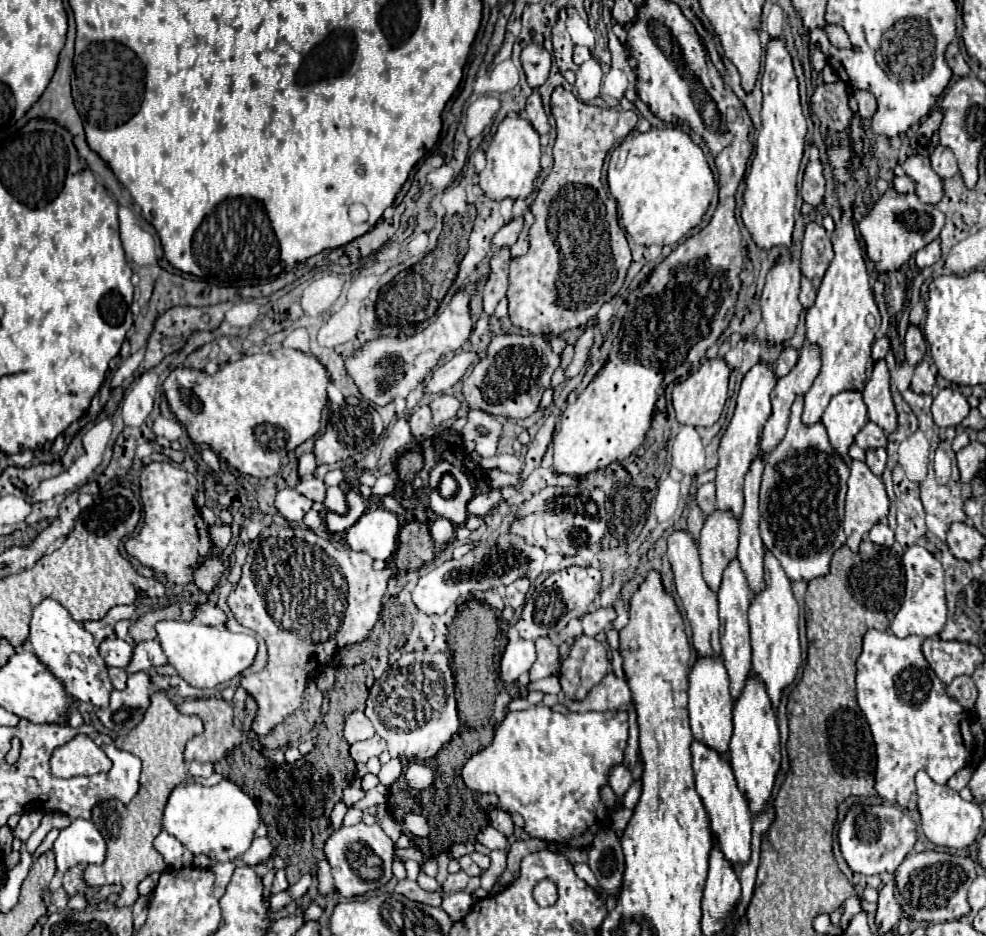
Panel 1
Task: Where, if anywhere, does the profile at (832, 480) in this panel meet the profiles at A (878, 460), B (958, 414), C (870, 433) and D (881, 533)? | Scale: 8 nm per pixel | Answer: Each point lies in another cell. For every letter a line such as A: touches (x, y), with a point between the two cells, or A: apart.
A: apart
B: apart
C: apart
D: apart

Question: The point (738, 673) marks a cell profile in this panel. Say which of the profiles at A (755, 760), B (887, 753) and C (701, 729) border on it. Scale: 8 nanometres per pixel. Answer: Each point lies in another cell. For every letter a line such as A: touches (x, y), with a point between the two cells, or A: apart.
A: touches (743, 688)
B: apart
C: touches (728, 678)

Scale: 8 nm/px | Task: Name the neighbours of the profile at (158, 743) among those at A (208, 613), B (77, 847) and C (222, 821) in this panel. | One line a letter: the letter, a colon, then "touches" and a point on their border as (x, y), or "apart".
A: apart
B: touches (105, 845)
C: touches (167, 800)

